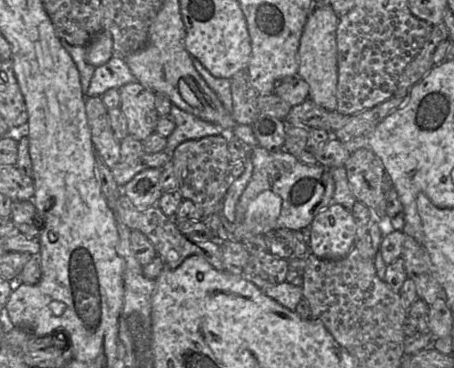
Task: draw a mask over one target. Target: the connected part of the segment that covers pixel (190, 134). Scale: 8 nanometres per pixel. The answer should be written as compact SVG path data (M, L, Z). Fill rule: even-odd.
M173 104L170 116L174 118L175 129L166 138L167 144L163 151L170 158L181 143L188 140L198 140L206 136L218 135L223 131L219 125L204 121Z

